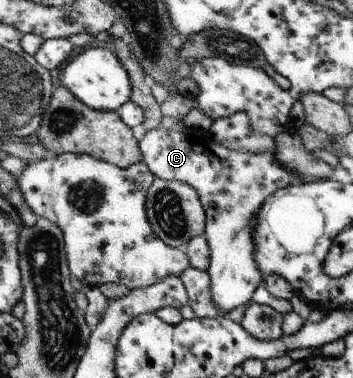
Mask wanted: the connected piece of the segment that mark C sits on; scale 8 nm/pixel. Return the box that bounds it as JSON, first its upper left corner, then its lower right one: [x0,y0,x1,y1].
[138,127,301,315]

